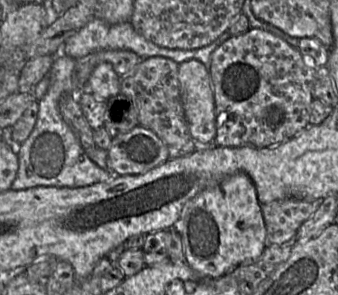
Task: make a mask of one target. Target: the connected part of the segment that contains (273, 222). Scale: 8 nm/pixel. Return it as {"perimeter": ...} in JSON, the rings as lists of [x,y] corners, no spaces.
{"perimeter":[[[289,198],[261,205],[267,245],[290,245],[302,223],[318,209],[320,201]]]}

